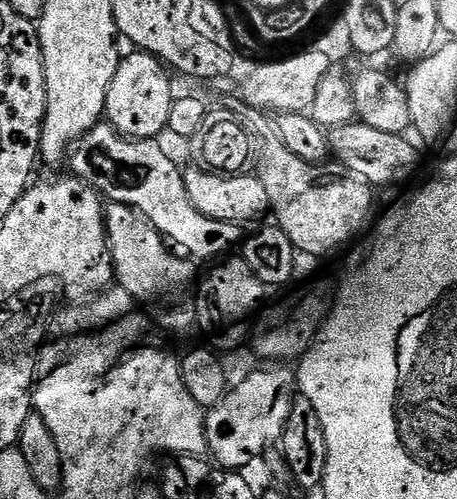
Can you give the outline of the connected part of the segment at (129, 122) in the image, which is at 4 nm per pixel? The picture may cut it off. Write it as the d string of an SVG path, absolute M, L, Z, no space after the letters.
M141 50L131 53L131 56L126 56L123 60L121 57L117 61L112 86L106 88L104 120L121 136L127 136L130 140L152 140L160 137L168 128L176 91L170 85L171 73L167 65L158 57Z

